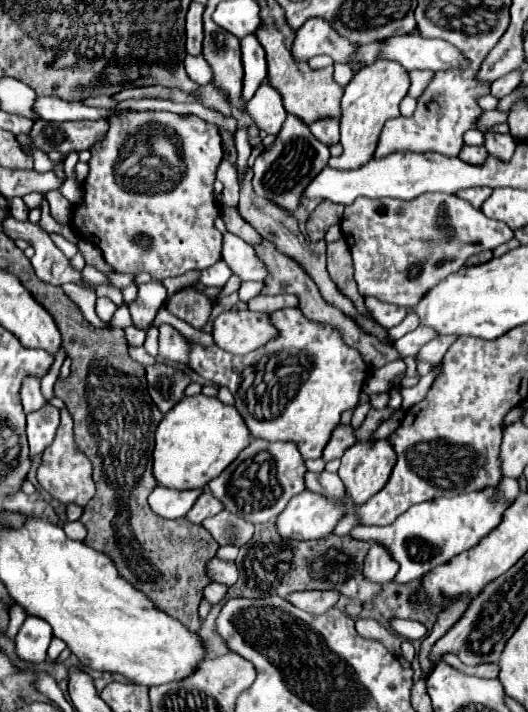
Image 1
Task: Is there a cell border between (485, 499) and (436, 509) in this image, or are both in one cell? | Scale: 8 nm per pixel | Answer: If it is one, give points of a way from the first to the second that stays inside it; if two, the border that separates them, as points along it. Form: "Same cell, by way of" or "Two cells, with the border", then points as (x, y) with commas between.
Same cell, by way of (461, 510)

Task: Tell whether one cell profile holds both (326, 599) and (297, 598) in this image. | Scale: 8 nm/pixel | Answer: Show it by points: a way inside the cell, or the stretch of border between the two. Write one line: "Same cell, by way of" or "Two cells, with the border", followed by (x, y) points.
Same cell, by way of (310, 603)

